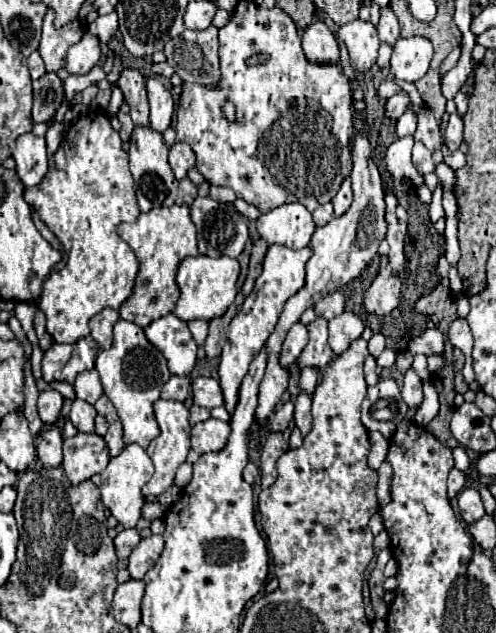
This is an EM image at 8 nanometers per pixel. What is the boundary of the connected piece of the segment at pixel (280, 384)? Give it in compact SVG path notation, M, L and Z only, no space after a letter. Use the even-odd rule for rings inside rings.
M359 79L351 81L351 91L353 91L353 127L355 127L355 137L353 137L353 169L351 169L351 185L353 185L353 205L339 217L331 219L327 225L317 227L309 247L313 249L313 255L309 257L305 269L307 269L307 279L305 285L291 297L287 299L277 327L275 331L269 335L265 349L267 349L267 369L265 369L265 377L261 381L259 387L259 407L255 411L255 419L265 425L269 415L273 413L275 405L281 401L283 391L287 389L287 379L289 379L289 371L285 367L279 365L279 351L283 345L283 339L287 335L287 331L293 327L293 323L299 321L299 317L303 315L305 309L313 307L315 301L323 299L327 293L335 293L339 287L347 285L351 279L355 279L367 265L369 261L375 257L377 247L381 243L381 239L385 239L387 233L387 221L385 221L385 191L381 185L381 177L379 171L371 159L371 141L369 141L369 125L367 125L367 117L365 117L365 97L363 97L363 89Z

